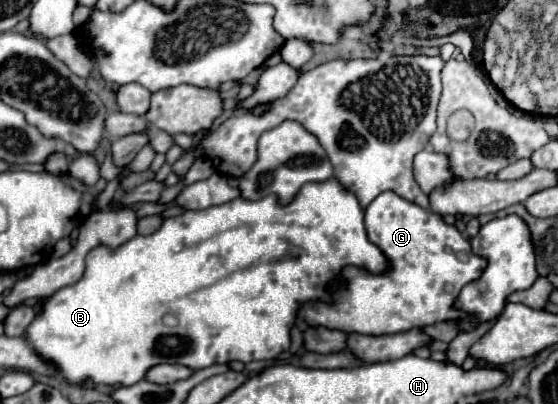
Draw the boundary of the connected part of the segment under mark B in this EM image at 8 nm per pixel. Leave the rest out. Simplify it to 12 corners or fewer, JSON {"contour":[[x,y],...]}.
{"contour":[[337,179],[169,217],[27,327],[71,385],[275,359],[387,271]]}

